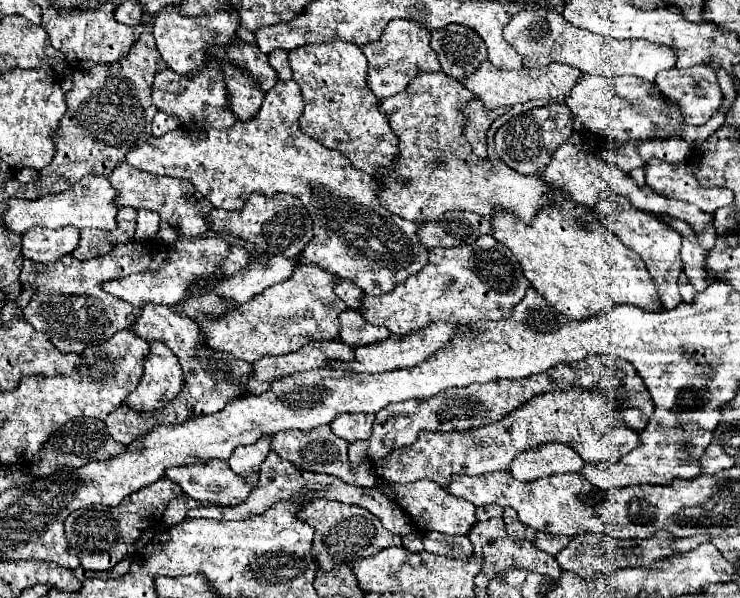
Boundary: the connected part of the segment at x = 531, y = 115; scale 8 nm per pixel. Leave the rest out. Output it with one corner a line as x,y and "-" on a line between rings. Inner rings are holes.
552,102
548,106
540,106
524,114
512,116
504,126
500,126
500,130
494,136
496,154
516,172
534,174
536,170
544,168
550,162
554,150
560,148
570,138
572,132
574,132
574,116
570,108
566,104

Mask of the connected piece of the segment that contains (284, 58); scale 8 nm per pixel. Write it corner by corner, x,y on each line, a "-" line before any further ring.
272,50
268,54
268,58
270,58
272,68
278,72
280,80
292,78
292,70
290,70
290,64
288,64
288,52
286,50

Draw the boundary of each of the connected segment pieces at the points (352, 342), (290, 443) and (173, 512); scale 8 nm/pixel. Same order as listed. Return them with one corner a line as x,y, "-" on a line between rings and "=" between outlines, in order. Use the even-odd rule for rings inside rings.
344,310
340,314
340,340
346,342
348,346
352,348
358,348
358,346
368,346
368,344
378,344
382,340
386,340
386,336
390,336
390,332
382,326
374,326
374,324
368,324
358,310
=
318,426
310,432
278,432
272,438
272,450
276,450
280,456
288,458
290,462
298,464
298,468
302,470
310,470
310,472
322,472
322,474
332,474
348,484
354,486
376,486
378,484
378,476
372,472
372,468
368,466
358,466
356,472
350,472
350,464
348,464
348,444
334,436
334,432
330,432
330,426
=
186,494
178,496
178,500
174,500
174,502
170,502
170,504
166,506
166,510
164,510
164,518
162,518
164,524
174,526
174,524
182,522
184,516
186,516
186,512
188,512
190,508
194,508
194,506
198,506
196,500
190,500

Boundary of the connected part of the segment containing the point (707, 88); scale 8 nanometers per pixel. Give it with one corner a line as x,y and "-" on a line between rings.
698,64
692,66
688,70
668,70
662,72
656,78
656,86
660,88
660,92
670,98
670,100
678,100
678,104
682,106
682,114
686,124
706,124
710,120
710,116
722,106
722,92
716,80
716,72
714,68
710,68
710,64

